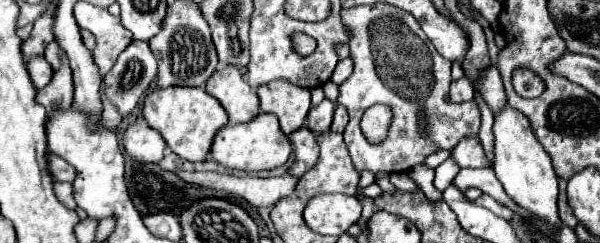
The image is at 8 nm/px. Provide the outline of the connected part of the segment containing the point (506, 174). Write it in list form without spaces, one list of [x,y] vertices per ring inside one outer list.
[[[507,103],[495,113],[493,137],[493,171],[507,195],[547,223],[561,223],[557,215],[557,175],[553,171],[551,157],[547,157],[547,151],[535,137],[529,119]]]

